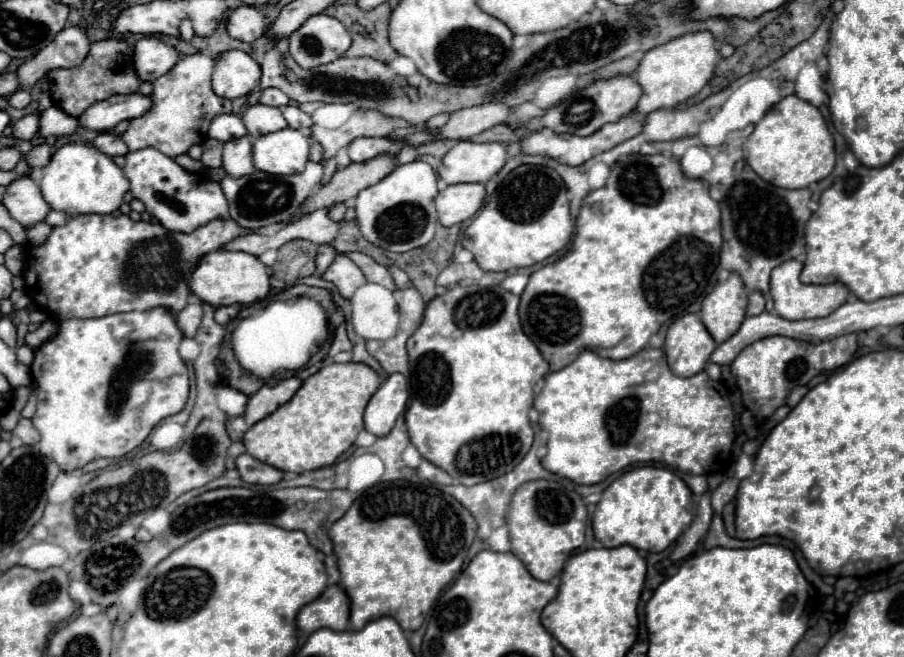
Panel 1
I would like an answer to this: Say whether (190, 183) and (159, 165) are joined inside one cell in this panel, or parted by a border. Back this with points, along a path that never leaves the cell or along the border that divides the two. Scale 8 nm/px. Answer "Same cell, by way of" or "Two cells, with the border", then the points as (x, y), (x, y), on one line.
Same cell, by way of (168, 170)

